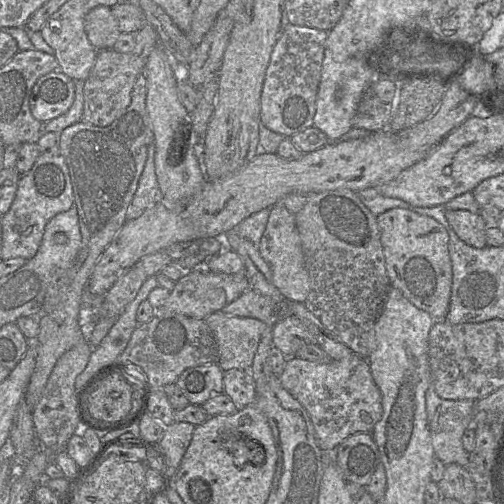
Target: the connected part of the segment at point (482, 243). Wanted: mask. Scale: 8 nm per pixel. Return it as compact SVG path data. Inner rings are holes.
M446 209L445 216L457 236L467 245L478 249L487 246L485 237L487 226L480 213Z

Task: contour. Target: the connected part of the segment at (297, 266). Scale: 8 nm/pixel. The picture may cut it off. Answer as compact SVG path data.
M276 204L270 208L268 222L258 248L262 258L271 268L272 280L276 288L285 298L304 303L310 291L309 275L305 266L295 215L284 205Z

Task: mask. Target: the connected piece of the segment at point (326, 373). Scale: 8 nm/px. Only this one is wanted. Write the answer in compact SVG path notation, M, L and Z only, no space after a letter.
M353 353L341 360L317 363L298 357L286 357L283 372L279 375L281 385L307 411L312 421L317 444L322 451L335 447L355 433L371 433L375 424L382 418L382 395L374 382L367 359Z

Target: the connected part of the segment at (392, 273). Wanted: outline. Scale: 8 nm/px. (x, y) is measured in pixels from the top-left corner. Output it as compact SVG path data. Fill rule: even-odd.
M392 208L377 216L377 223L380 231L380 239L385 256L387 274L392 287L399 289L404 297L408 299L415 307L431 315L435 320L444 320L448 313L451 297L451 286L453 279L452 263L449 254L449 234L445 227L430 216L419 214L405 208Z

